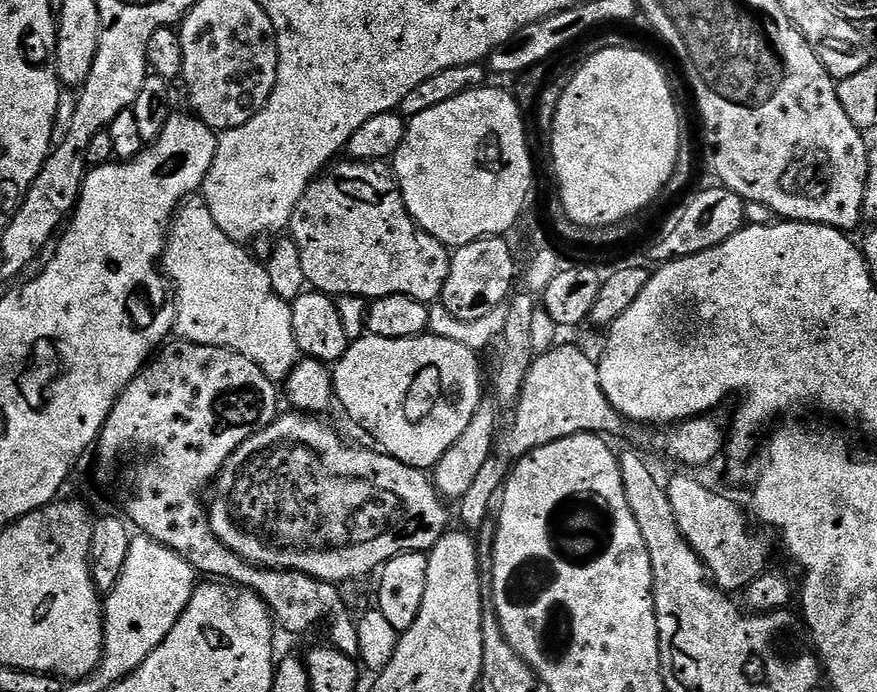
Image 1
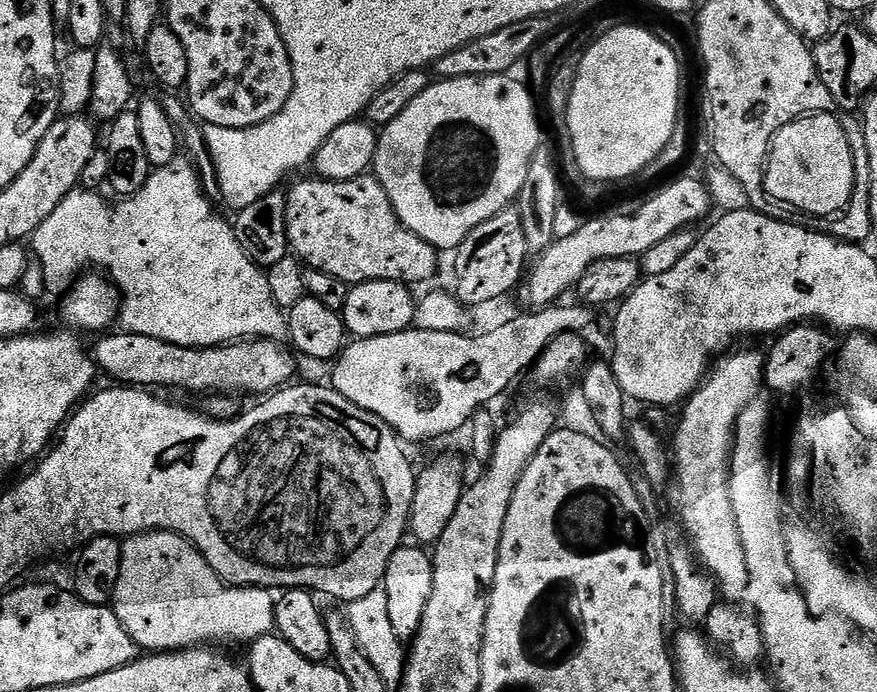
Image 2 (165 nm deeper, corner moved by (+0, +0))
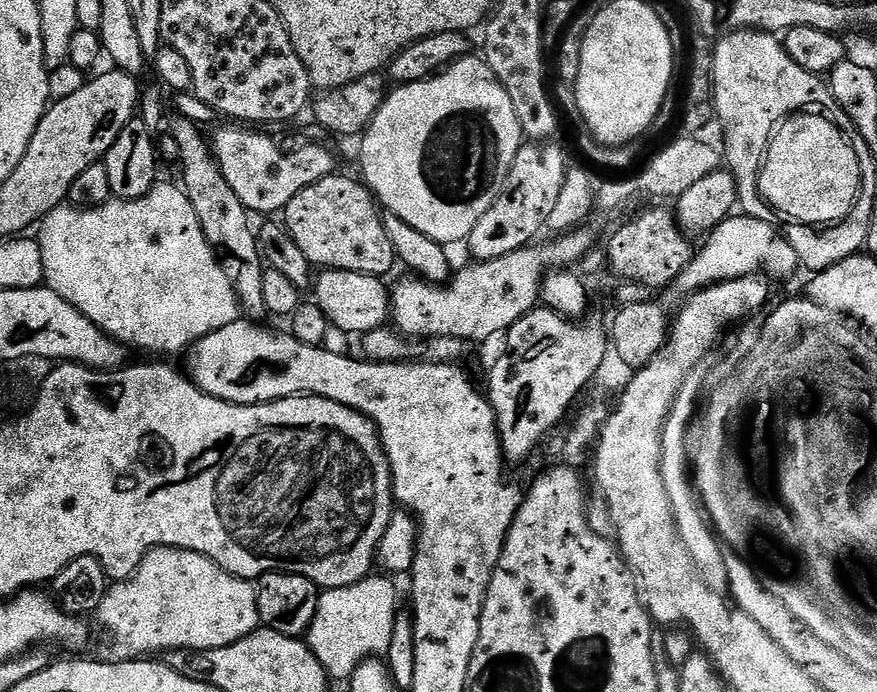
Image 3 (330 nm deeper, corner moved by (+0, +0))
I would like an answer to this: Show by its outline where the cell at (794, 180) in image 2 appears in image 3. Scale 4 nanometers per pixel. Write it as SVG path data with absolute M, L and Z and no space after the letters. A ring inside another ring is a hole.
M813 112L797 113L773 133L765 161L762 190L776 204L802 220L832 220L842 216L854 190L860 187L861 166L857 154L846 146L844 132Z

